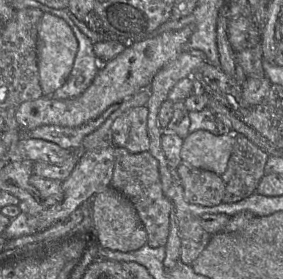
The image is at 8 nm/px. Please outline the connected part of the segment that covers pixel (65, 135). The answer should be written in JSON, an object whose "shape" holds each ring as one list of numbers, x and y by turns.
{"shape":[[114,104,107,108,96,119,93,119,81,126,64,127,58,125,43,125,31,131,22,130,23,136,42,139,53,142,61,148,69,150,79,150,82,147,83,139,96,129,98,129,105,120,118,109,119,104]]}

